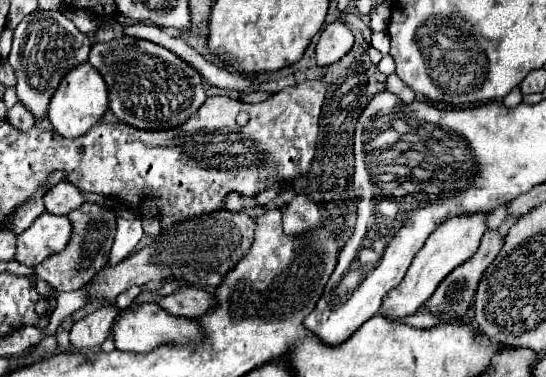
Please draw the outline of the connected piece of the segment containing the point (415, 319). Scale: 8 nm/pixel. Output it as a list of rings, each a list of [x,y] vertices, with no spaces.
[[[492,229],[492,231],[486,231],[484,237],[482,237],[482,243],[478,247],[478,251],[462,265],[458,265],[440,285],[438,289],[434,291],[432,299],[426,303],[426,309],[424,311],[418,311],[414,315],[408,315],[404,319],[404,323],[412,325],[412,327],[420,327],[420,329],[426,329],[426,327],[434,327],[440,323],[440,317],[438,313],[448,313],[448,315],[458,315],[458,317],[464,317],[470,309],[472,309],[472,303],[474,303],[474,293],[476,293],[476,287],[478,287],[478,279],[482,277],[482,273],[486,271],[486,267],[494,261],[494,257],[500,253],[504,245],[504,237],[498,233],[498,229]]]

